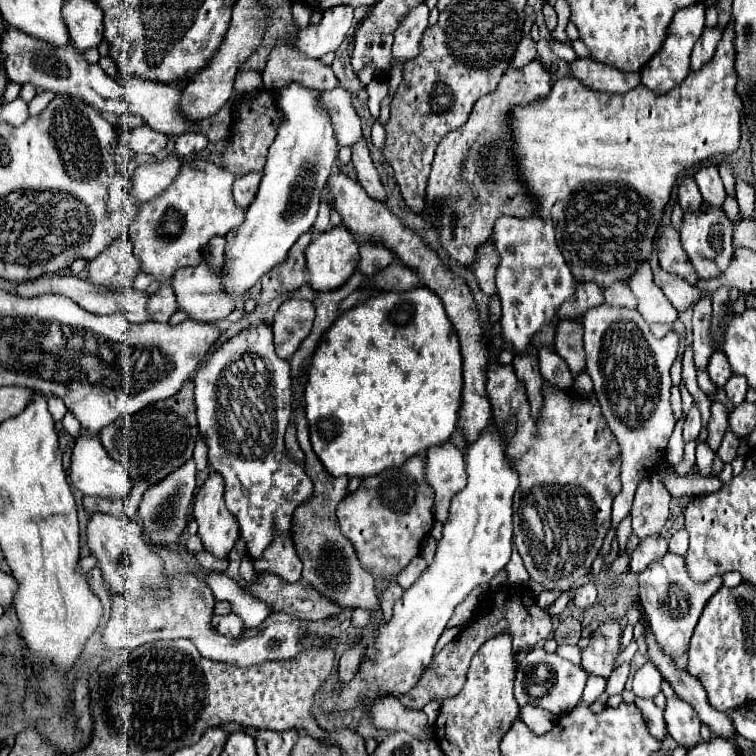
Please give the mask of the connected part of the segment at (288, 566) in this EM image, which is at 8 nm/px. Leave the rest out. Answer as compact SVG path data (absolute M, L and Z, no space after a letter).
M276 533L266 551L252 563L258 573L272 573L288 583L298 581L302 571L302 563L294 551L292 539L284 533Z

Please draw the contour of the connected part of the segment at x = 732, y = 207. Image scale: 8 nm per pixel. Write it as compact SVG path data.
M726 194L723 209L726 211L726 215L730 217L730 223L736 225L736 223L738 223L738 202L736 197L730 197Z

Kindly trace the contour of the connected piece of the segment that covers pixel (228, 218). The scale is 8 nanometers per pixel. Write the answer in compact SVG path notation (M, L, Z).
M198 161L184 163L178 177L170 183L170 187L154 201L142 203L138 207L138 213L134 221L130 223L126 235L130 237L134 245L134 253L140 261L140 271L150 275L158 283L168 283L172 273L178 267L188 267L188 265L198 265L202 261L202 251L208 243L210 237L214 235L226 235L230 229L242 225L244 221L244 211L236 207L232 199L232 175L226 175L222 167L216 167L212 173L202 173L198 171Z

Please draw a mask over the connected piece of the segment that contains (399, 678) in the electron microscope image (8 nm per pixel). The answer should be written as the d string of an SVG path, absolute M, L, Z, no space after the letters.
M514 413L502 423L502 427L494 419L490 419L490 423L486 425L486 431L482 431L478 439L466 447L468 485L452 497L450 515L448 515L448 521L444 523L444 533L442 533L442 539L438 541L438 549L432 565L428 565L428 569L420 575L420 579L410 589L406 589L404 595L396 601L390 623L380 625L378 639L376 639L376 649L378 649L376 655L360 663L358 675L340 693L334 693L322 701L322 709L326 713L336 709L350 711L352 707L362 705L362 695L374 697L376 691L380 691L382 695L410 691L420 679L420 675L424 673L426 665L430 663L434 645L440 639L442 631L446 629L446 623L450 621L454 609L462 603L462 599L466 599L466 595L472 593L472 589L476 589L478 585L488 585L506 567L510 559L510 549L512 549L512 499L514 499L514 491L518 489L518 471L512 465L512 461L506 457L506 447L514 435L516 425L518 425L518 417Z

